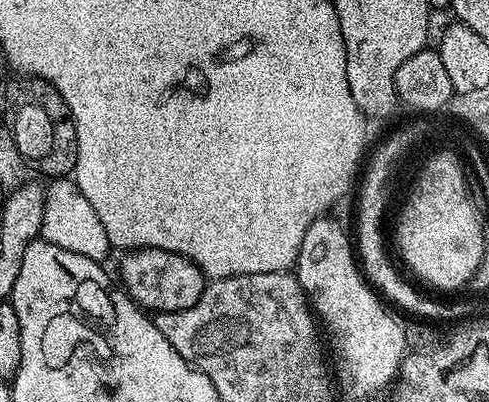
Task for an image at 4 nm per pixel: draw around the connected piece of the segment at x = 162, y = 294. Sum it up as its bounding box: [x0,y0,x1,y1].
[121,249,207,314]

